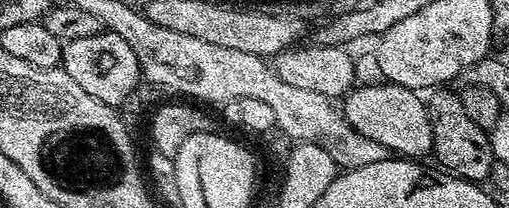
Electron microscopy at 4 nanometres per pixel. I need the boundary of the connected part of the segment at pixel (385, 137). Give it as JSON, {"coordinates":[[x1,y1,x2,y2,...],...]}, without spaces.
{"coordinates":[[389,82,381,83,355,87,345,97,344,115,347,122,357,132,364,134,364,138,380,142,380,146,387,148,391,154,402,158,429,157,434,151,434,139,425,103,416,98,412,88]]}

